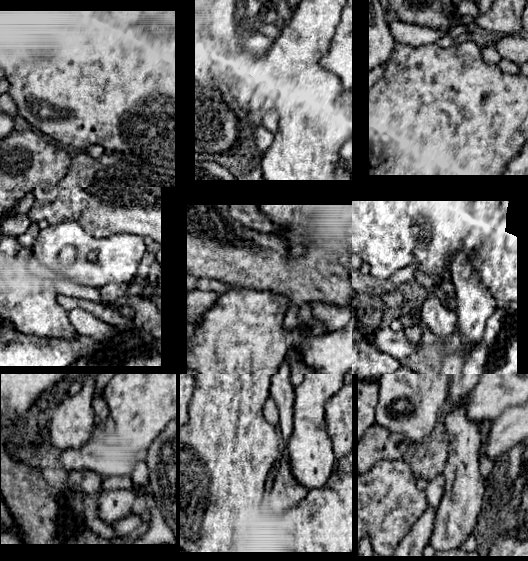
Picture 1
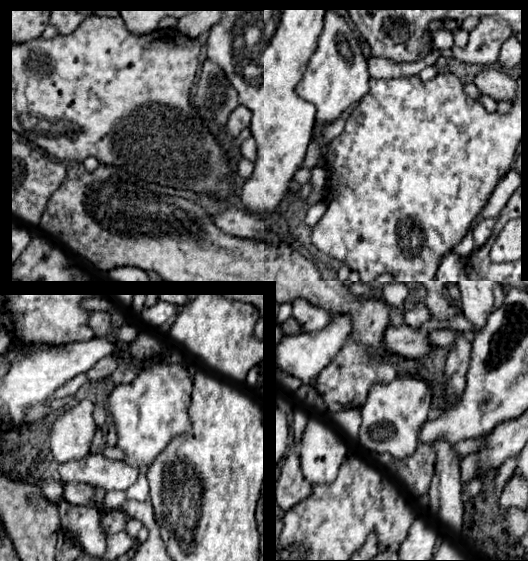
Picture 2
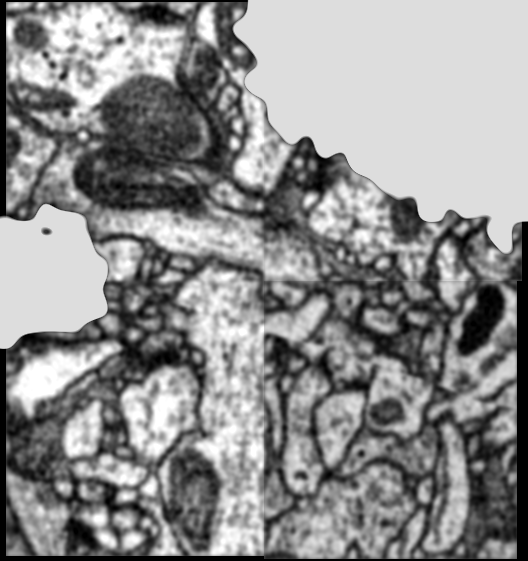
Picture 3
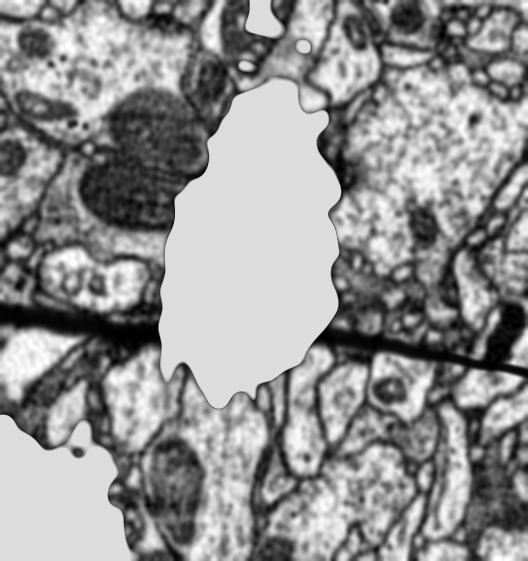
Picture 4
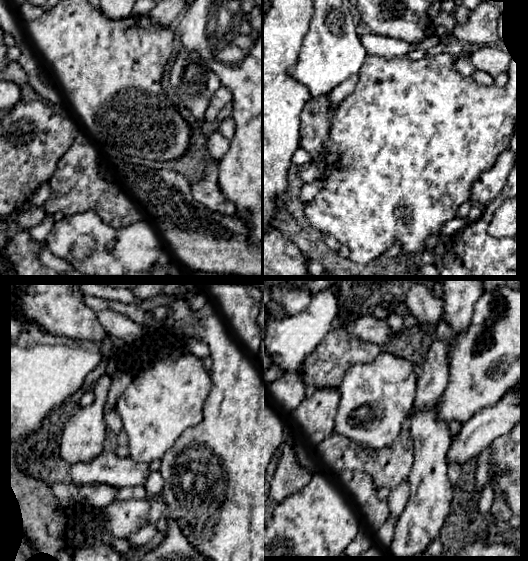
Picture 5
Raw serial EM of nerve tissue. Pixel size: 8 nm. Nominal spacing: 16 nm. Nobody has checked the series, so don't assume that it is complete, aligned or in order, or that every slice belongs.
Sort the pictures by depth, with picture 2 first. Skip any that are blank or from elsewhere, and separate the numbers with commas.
2, 3, 4, 1, 5

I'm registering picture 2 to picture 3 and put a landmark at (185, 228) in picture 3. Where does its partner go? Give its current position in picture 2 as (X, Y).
(191, 259)

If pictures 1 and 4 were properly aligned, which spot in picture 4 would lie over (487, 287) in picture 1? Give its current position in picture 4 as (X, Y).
(489, 282)

